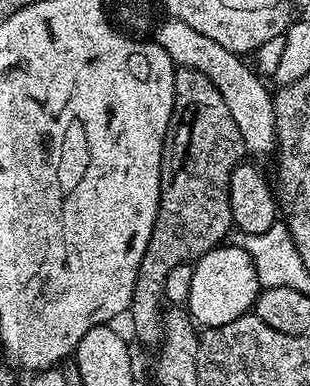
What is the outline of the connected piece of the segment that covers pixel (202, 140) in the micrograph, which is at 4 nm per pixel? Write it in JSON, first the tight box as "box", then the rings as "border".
{"box":[128,67,247,347],"border":[[[191,67],[175,68],[172,119],[162,152],[156,223],[144,259],[140,259],[140,271],[136,271],[136,287],[128,310],[128,318],[134,324],[134,333],[140,344],[153,347],[162,344],[162,292],[172,267],[193,263],[206,253],[217,250],[226,232],[231,232],[234,220],[228,203],[228,183],[232,171],[243,164],[247,153],[240,130],[211,80]]]}

